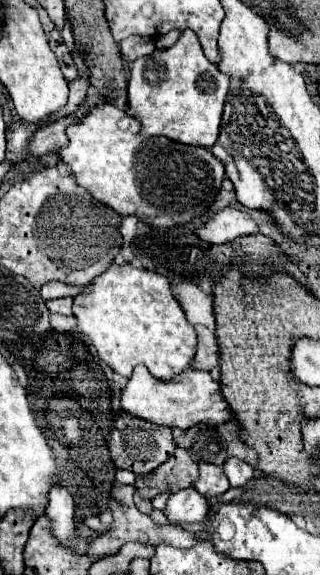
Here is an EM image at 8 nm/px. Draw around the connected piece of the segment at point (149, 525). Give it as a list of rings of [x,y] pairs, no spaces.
[[[113,481],[113,487],[111,487],[111,495],[109,495],[109,507],[111,507],[111,513],[113,513],[113,525],[111,529],[99,537],[97,541],[93,541],[93,545],[89,547],[89,555],[93,557],[105,557],[105,555],[113,555],[117,553],[127,541],[141,541],[141,543],[151,543],[151,545],[159,545],[159,543],[169,543],[169,545],[175,545],[175,547],[193,547],[199,539],[195,533],[189,533],[181,527],[173,527],[173,525],[163,525],[163,527],[157,527],[153,523],[153,519],[149,515],[143,515],[135,503],[133,503],[133,495],[135,495],[135,485],[123,485],[123,483],[117,483]]]

